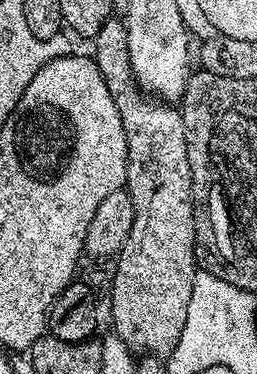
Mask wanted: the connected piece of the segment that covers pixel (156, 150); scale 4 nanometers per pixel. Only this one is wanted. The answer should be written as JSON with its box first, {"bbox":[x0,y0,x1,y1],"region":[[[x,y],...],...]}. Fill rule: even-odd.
{"bbox":[94,17,198,357],"region":[[[113,17],[98,29],[94,37],[94,58],[114,105],[122,117],[122,129],[126,133],[128,150],[128,181],[126,190],[134,205],[134,225],[126,245],[122,245],[114,259],[112,272],[112,327],[111,330],[132,352],[140,357],[167,357],[178,345],[182,329],[186,325],[186,309],[190,305],[190,293],[194,289],[194,277],[198,270],[196,258],[196,230],[192,208],[192,178],[190,161],[186,157],[186,133],[179,110],[143,91],[136,84],[130,65],[130,41],[128,29],[119,18]]]}

